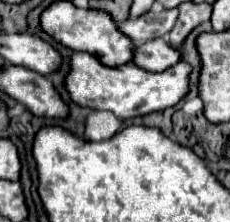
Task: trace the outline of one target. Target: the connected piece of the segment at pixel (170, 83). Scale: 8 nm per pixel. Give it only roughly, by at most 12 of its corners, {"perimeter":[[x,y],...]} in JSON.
{"perimeter":[[74,53],[66,89],[120,119],[174,107],[186,61],[162,73]]}

